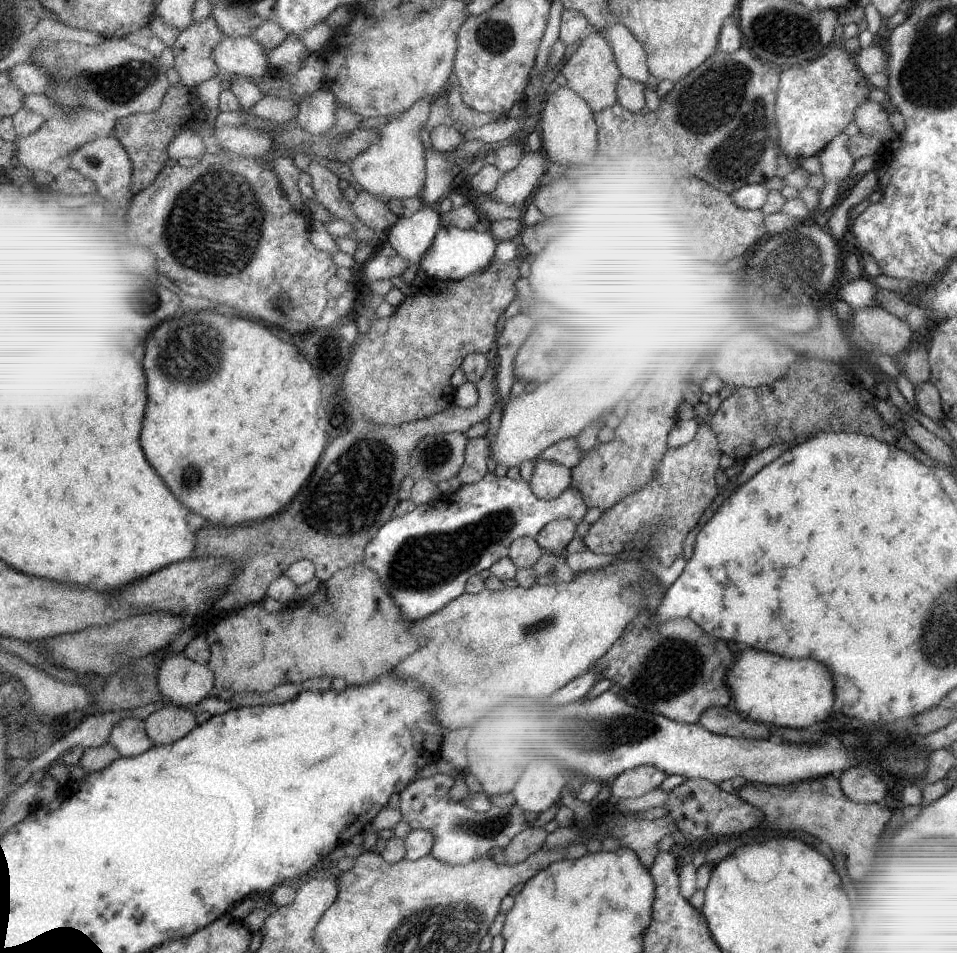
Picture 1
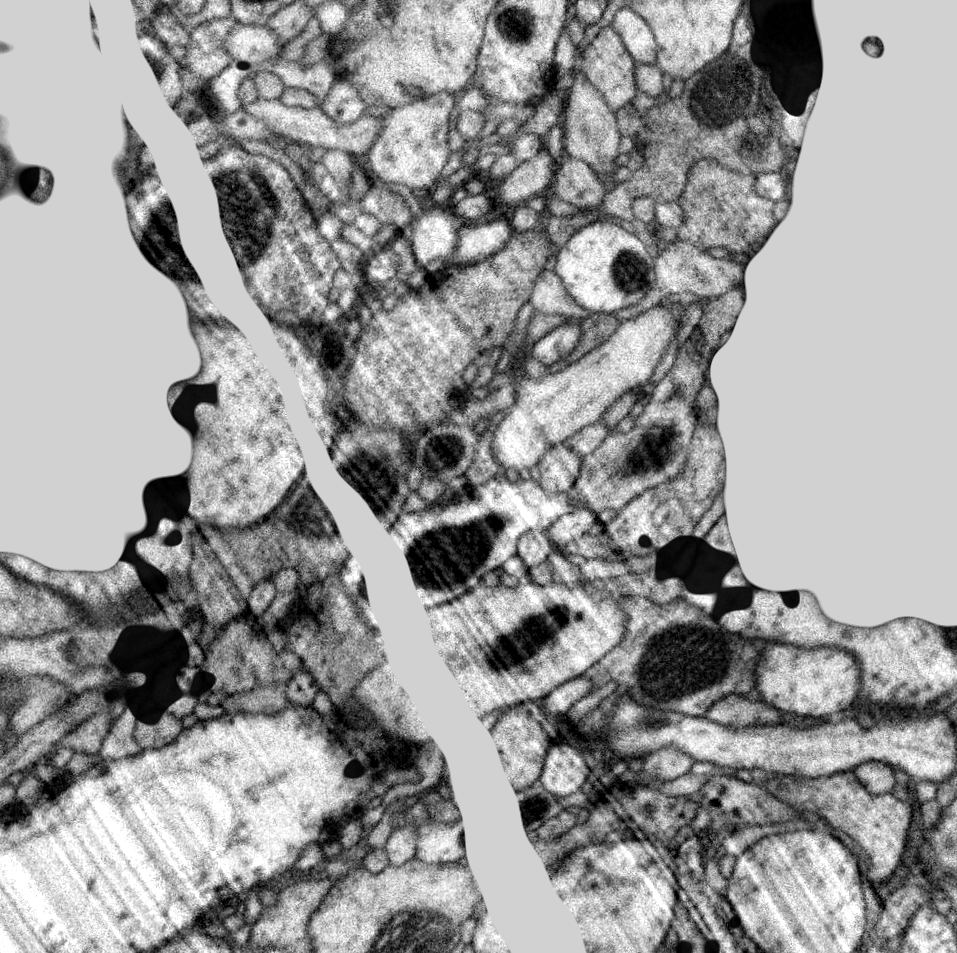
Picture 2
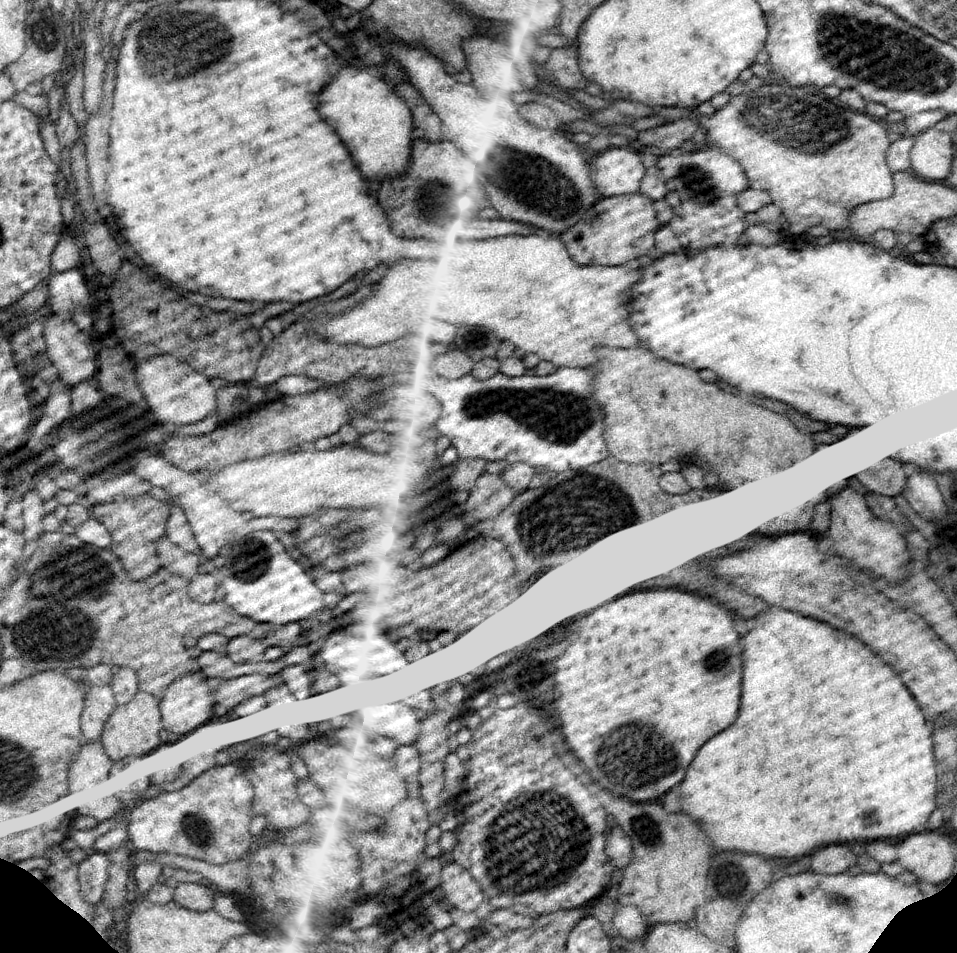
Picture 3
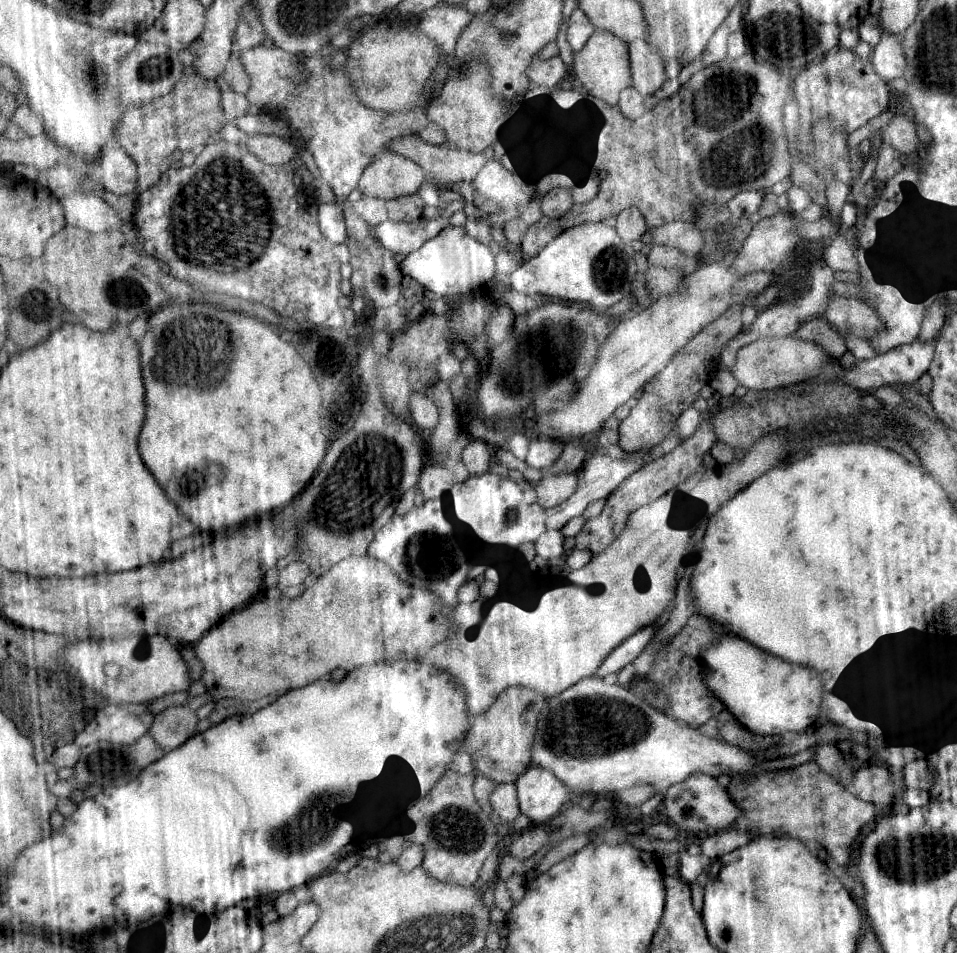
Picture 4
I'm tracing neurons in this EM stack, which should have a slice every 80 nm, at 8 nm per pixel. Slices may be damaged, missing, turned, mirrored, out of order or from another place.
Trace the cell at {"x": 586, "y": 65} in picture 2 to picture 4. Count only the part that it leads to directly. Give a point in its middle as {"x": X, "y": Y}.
{"x": 603, "y": 67}

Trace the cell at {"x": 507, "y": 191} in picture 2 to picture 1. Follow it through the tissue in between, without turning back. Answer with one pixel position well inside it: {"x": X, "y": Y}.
{"x": 512, "y": 188}

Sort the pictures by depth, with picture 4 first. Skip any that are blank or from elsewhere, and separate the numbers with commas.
4, 3, 1, 2

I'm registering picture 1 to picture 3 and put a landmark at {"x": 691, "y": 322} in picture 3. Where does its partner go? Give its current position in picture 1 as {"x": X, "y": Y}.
{"x": 385, "y": 713}

